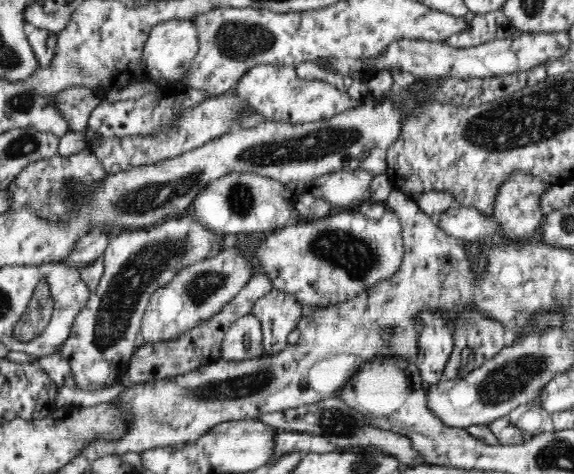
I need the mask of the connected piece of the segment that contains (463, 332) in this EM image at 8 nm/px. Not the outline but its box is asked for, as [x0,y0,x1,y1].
[443,301,508,380]

